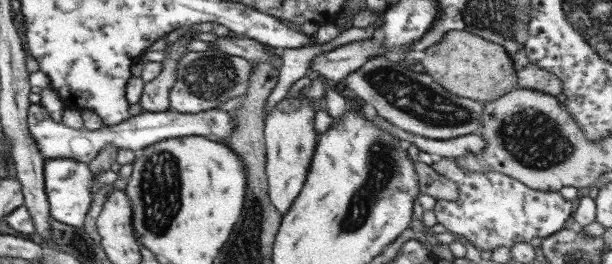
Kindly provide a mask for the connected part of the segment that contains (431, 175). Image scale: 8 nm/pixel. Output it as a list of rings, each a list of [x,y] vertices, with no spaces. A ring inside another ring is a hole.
[[[420,161],[415,162],[415,167],[419,179],[420,194],[432,196],[437,200],[454,201],[454,199],[458,199],[458,184],[454,180]]]

